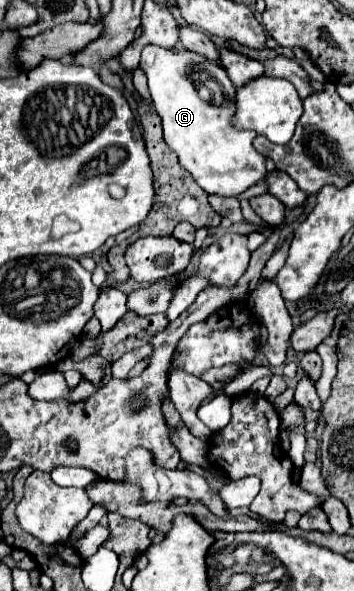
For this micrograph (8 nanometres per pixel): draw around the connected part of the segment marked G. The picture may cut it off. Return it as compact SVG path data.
M147 45L139 67L147 75L165 143L177 153L179 163L193 175L201 189L221 197L233 197L265 177L265 157L253 147L257 133L235 131L229 125L235 111L235 85L219 63L195 55L195 51Z

